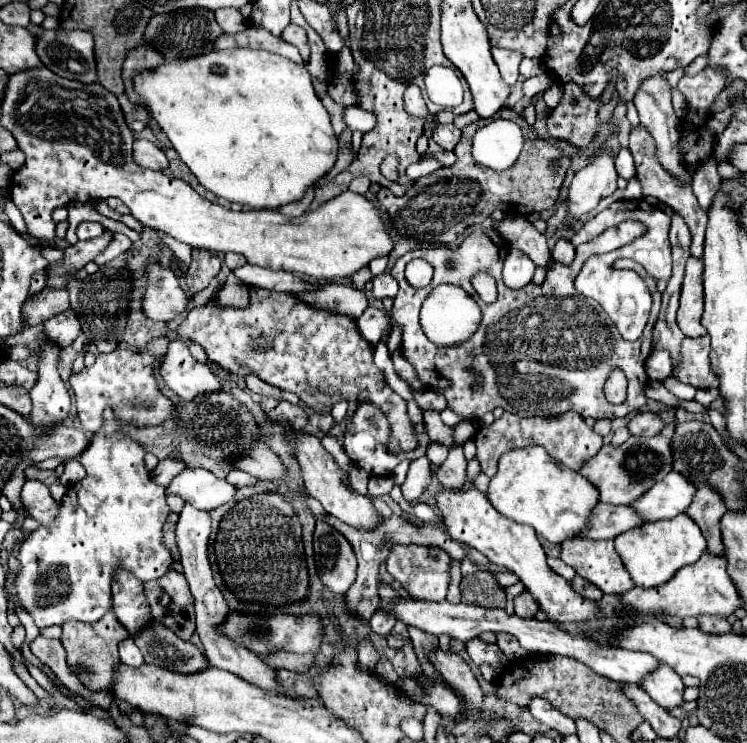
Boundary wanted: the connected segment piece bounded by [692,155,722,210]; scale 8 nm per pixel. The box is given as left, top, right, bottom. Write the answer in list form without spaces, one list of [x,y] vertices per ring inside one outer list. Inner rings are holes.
[[[712,155],[712,157],[708,157],[706,161],[702,161],[702,165],[698,167],[701,169],[696,171],[692,180],[692,188],[702,188],[702,195],[700,195],[698,190],[695,191],[695,194],[698,194],[698,201],[704,210],[708,210],[709,205],[722,182],[722,178],[717,170],[717,162],[715,160],[716,157]]]

